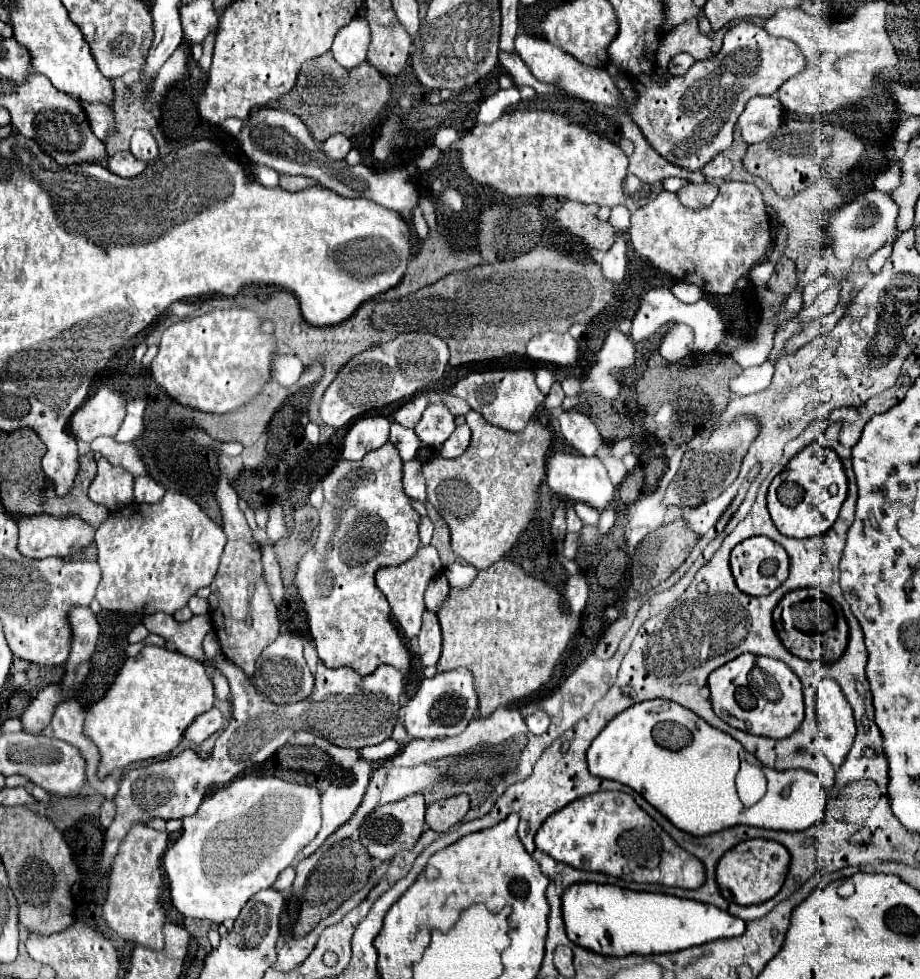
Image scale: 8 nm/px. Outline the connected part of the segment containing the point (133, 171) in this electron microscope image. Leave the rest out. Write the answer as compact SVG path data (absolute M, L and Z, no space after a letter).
M120 151L120 153L112 155L108 163L110 163L108 169L110 169L112 173L120 175L120 177L136 177L136 175L140 175L140 173L146 169L146 165L148 165L146 161L136 159L130 151Z

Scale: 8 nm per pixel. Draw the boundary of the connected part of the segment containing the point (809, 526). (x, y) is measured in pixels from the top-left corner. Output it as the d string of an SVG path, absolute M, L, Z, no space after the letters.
M810 443L798 453L788 467L774 477L768 487L768 511L776 529L794 539L808 539L824 535L836 521L838 511L846 499L848 481L842 461L828 447Z

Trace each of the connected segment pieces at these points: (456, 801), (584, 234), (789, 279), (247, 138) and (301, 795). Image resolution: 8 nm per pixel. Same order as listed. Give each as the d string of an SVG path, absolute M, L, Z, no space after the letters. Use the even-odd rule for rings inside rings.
M464 793L456 795L456 797L450 797L450 799L436 801L426 809L426 825L432 831L444 833L452 825L462 821L462 817L466 815L468 809L470 809L470 799Z
M566 201L556 213L556 227L566 229L570 235L582 237L590 247L606 253L616 239L616 231L610 223L604 223L596 217L598 209L598 205Z
M782 259L782 261L776 265L774 275L770 277L770 281L768 281L766 287L768 287L770 291L774 291L774 293L788 295L796 285L798 285L798 273L796 273L794 261Z
M260 109L252 113L240 133L238 141L248 155L250 161L262 163L278 173L284 175L304 175L310 179L318 179L322 187L328 187L330 191L342 195L342 197L366 197L386 209L394 209L398 213L410 213L412 207L418 203L418 191L412 185L406 169L392 169L392 171L372 171L364 165L348 165L344 159L334 161L326 159L322 153L322 143L310 137L310 131L306 125L288 111L278 109Z
M244 775L234 779L230 785L218 789L214 795L206 797L200 805L200 809L182 819L184 821L184 829L182 829L182 837L164 853L162 857L162 867L166 871L168 883L170 883L170 895L172 895L172 903L174 907L184 915L184 917L192 917L192 919L208 919L214 923L224 923L226 919L236 919L240 909L250 901L250 897L254 897L258 891L272 887L272 883L276 881L276 877L280 875L280 871L284 871L288 865L292 865L294 857L318 835L320 827L322 827L322 815L320 815L320 791L314 785L298 785L298 783L290 783L278 777L258 777L258 775Z

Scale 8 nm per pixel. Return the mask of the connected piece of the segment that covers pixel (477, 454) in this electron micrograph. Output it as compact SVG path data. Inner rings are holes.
M476 411L466 413L466 423L472 429L472 443L468 451L458 459L436 457L424 465L426 495L428 501L438 509L438 513L450 527L454 553L460 555L466 563L474 565L476 569L486 569L496 561L500 561L504 553L512 549L518 535L526 529L526 525L532 519L532 513L536 511L536 501L538 501L536 489L544 477L542 455L546 461L546 451L550 447L550 431L540 425L538 417L532 417L522 433L504 431L500 427L490 425Z

